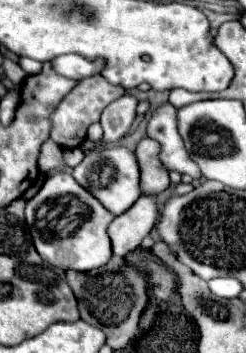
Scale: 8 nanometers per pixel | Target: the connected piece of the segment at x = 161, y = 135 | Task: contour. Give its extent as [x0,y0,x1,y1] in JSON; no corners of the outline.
[146,102,200,180]

